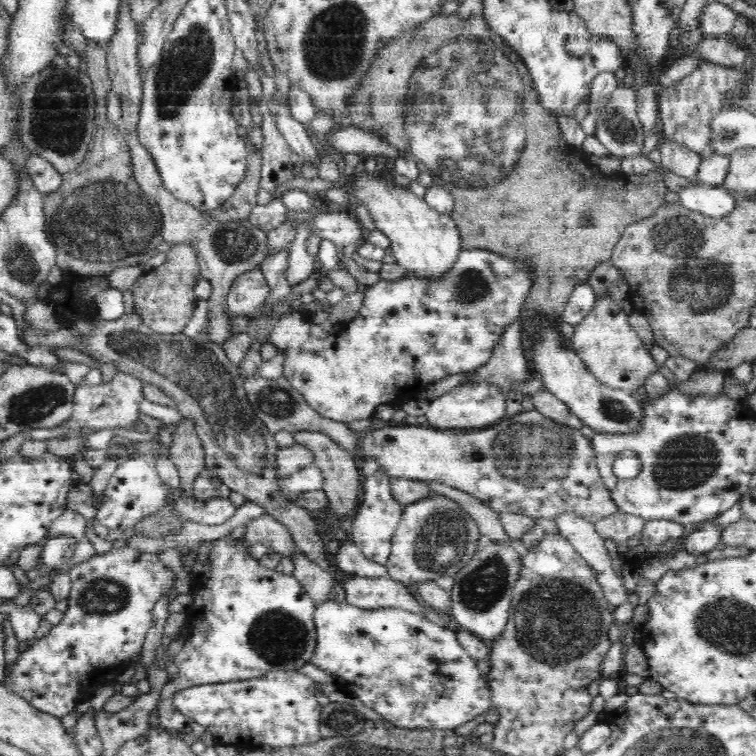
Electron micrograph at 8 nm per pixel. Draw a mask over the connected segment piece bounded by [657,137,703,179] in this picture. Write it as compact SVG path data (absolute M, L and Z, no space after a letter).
M666 137L657 149L661 156L660 165L684 178L691 179L699 171L699 166L703 161L703 157L697 152L673 143Z

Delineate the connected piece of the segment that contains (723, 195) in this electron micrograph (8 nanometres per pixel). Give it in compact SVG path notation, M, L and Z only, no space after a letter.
M698 183L680 189L678 194L682 206L701 212L709 218L726 218L735 210L736 199L720 185Z

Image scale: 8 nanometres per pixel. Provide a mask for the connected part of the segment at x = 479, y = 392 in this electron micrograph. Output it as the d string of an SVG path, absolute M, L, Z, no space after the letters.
M492 387L452 388L449 392L430 401L430 408L425 416L437 430L466 430L466 428L484 428L494 426L506 415L505 400L499 390Z

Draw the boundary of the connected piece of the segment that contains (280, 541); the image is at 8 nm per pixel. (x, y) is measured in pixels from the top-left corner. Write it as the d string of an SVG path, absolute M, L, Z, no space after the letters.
M262 514L258 518L246 522L246 534L242 536L248 546L262 543L282 557L296 554L296 541L291 537L286 525L279 523L272 515Z

